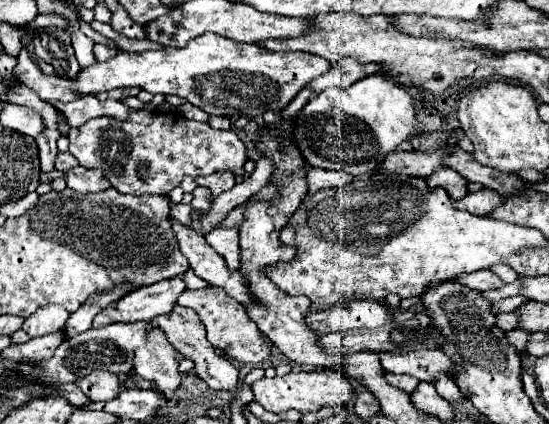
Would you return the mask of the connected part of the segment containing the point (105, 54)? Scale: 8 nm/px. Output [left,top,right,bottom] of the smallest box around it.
[94,44,118,62]

